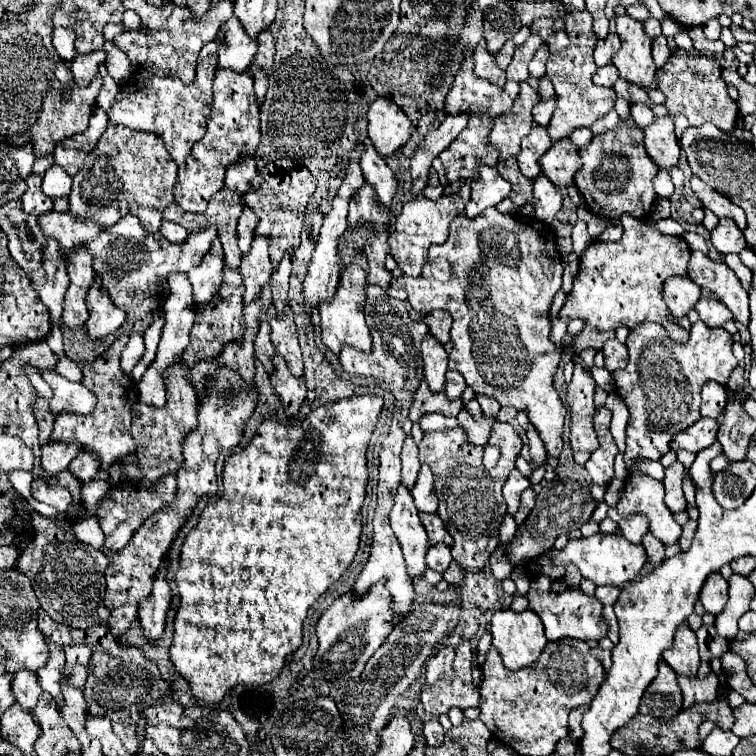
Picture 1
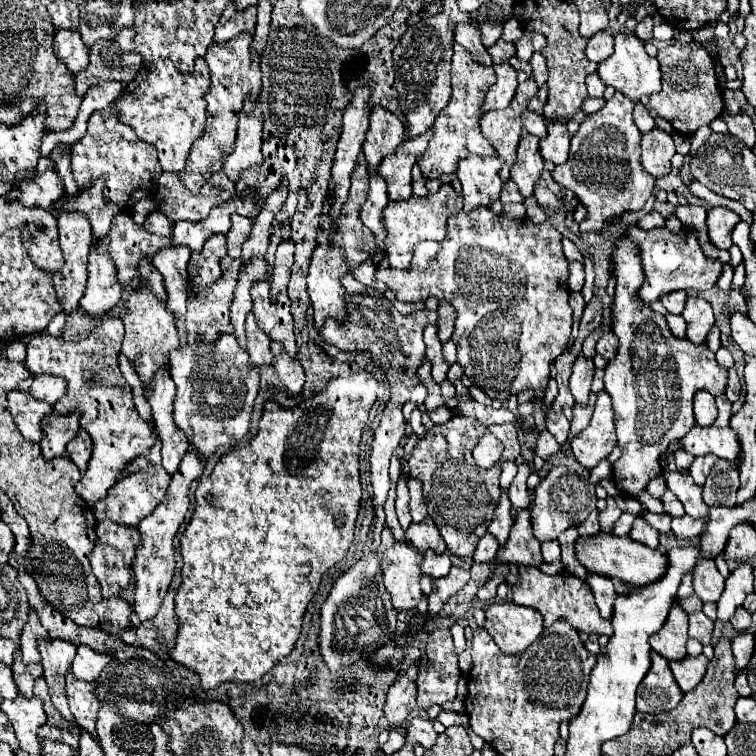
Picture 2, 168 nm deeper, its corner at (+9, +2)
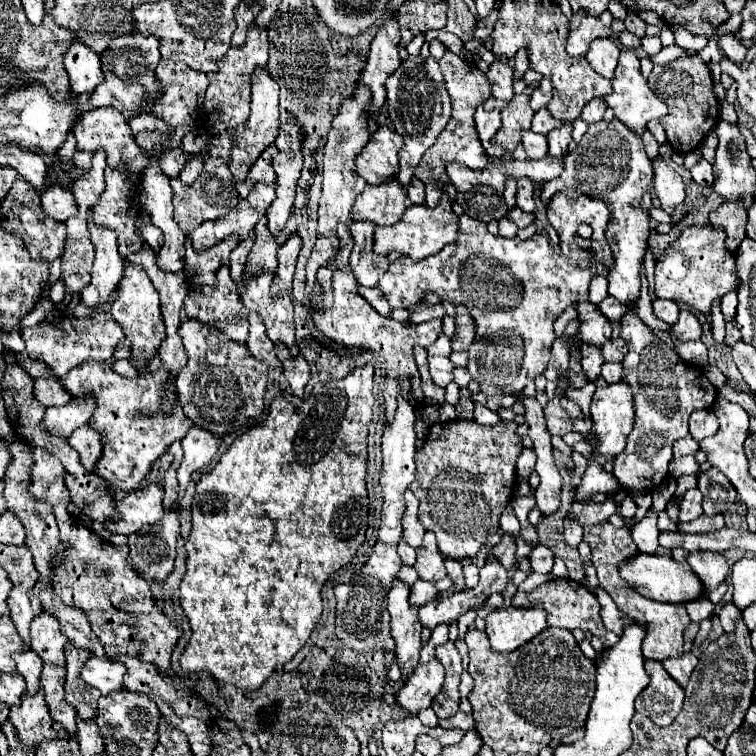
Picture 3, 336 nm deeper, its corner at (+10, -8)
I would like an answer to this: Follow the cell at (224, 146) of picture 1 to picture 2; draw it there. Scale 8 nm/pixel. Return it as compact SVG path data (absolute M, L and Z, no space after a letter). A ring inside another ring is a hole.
M243 32L229 42L211 44L205 56L205 62L211 74L211 88L205 94L205 100L207 100L205 134L199 138L199 142L195 142L195 146L191 146L191 154L185 162L185 168L179 172L179 178L193 194L199 194L207 178L223 168L223 154L231 154L231 150L235 148L237 120L239 120L239 112L243 108L245 98L249 94L251 98L259 96L261 68L259 68L259 56L257 58L251 56L251 50L249 50L251 38L253 36L249 32Z

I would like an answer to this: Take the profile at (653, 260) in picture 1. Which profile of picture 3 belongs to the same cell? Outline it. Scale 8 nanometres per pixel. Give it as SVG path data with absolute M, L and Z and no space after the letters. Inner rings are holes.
M690 226L674 244L670 244L656 262L656 296L668 300L680 300L692 308L708 314L710 304L722 298L726 292L738 288L738 276L734 266L734 254L724 246L726 234L712 226Z

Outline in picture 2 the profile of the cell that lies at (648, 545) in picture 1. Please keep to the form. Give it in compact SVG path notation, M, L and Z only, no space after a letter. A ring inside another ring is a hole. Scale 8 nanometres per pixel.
M643 516L635 518L629 538L635 538L635 542L641 542L641 544L645 544L649 548L659 546L659 532L649 522L643 522Z

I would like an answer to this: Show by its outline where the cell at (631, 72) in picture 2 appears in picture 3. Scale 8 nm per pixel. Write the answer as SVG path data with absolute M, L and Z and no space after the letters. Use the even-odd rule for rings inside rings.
M624 50L620 54L620 62L618 62L618 68L616 68L616 74L612 78L612 94L606 96L606 102L608 106L614 110L616 118L622 120L628 128L632 128L636 134L642 134L642 130L646 128L648 120L652 118L662 118L666 116L668 112L668 106L650 90L646 78L642 76L640 72L640 62L638 62L638 56L632 52L632 50Z

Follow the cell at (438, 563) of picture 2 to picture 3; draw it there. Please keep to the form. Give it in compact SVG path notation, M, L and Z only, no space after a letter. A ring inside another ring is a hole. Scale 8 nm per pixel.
M444 578L440 582L426 582L426 580L416 580L416 584L412 586L412 592L410 592L410 602L416 604L416 606L422 606L426 602L430 602L438 592L442 590L448 590L452 588L452 580L450 578Z

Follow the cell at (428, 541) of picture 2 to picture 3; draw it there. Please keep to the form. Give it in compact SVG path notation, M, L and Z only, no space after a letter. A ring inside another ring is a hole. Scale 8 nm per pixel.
M427 531L422 545L416 550L416 564L414 564L414 568L422 580L436 582L436 580L442 580L446 576L444 556L438 551L435 535Z

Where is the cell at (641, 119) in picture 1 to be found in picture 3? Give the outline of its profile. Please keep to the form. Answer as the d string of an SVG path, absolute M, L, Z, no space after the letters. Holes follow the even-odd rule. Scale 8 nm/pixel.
M648 128L644 130L642 140L644 140L644 146L646 146L646 154L648 154L648 158L654 160L654 158L658 156L658 142L656 142L656 138L652 136L652 132L650 132Z

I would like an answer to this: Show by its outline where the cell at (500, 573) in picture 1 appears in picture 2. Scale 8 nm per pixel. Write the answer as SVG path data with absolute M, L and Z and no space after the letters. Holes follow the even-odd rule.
M521 510L515 516L515 524L511 528L511 536L503 548L497 552L497 562L519 564L519 566L541 566L541 544L531 534L529 510Z

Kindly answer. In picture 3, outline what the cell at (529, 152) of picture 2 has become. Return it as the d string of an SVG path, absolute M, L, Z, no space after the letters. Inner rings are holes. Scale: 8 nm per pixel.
M520 178L518 180L518 192L516 192L516 204L524 212L534 212L534 182L530 178Z

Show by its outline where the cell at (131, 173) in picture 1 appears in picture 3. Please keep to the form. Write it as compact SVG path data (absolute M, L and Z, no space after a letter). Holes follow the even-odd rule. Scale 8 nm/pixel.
M94 108L94 110L86 112L86 116L82 116L82 120L78 122L78 128L74 128L74 134L76 134L76 142L78 142L78 152L74 154L74 162L80 170L90 170L94 152L98 148L102 148L102 150L106 150L106 160L108 160L110 168L120 170L122 174L128 176L130 182L140 186L142 172L146 166L150 166L150 160L134 142L132 130L130 130L126 118L122 116L122 112L118 112L116 108Z

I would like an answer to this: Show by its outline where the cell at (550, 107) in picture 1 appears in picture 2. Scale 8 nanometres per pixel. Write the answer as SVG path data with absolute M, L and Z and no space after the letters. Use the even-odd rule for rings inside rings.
M525 110L525 112L521 114L521 120L523 120L523 126L525 126L525 130L527 130L529 134L533 134L533 136L537 136L537 138L543 138L543 136L547 134L547 122L545 122L543 116L533 114L531 110Z

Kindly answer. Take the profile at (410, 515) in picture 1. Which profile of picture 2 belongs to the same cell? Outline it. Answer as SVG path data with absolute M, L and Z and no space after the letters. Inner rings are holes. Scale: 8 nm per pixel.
M395 542L383 552L383 580L395 610L415 610L421 600L421 554L409 542Z

